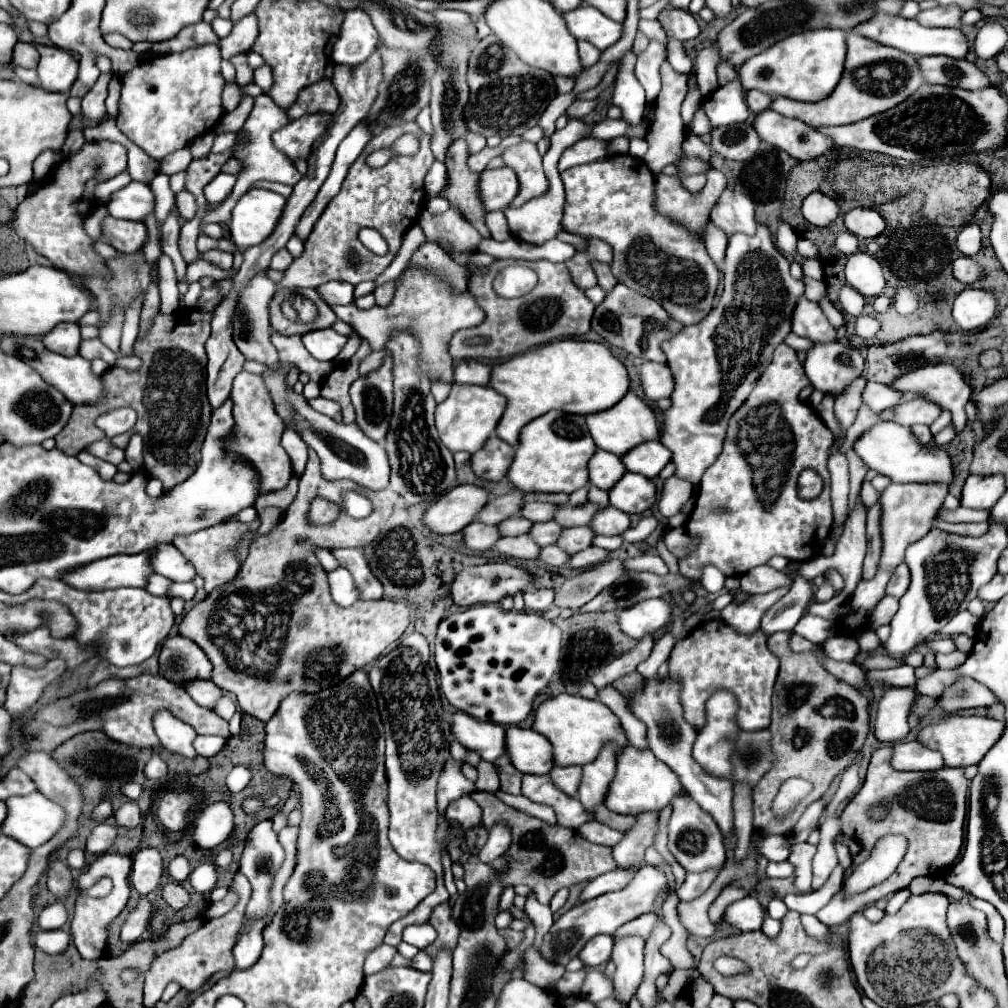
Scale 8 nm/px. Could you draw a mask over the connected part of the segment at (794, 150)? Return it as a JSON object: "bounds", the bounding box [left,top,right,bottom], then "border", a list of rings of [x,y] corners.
{"bounds":[753,109,833,161],"border":[[[771,109],[755,113],[753,129],[761,141],[787,151],[799,161],[815,159],[833,149],[829,139],[825,139],[817,129],[805,125],[799,119],[783,117]]]}

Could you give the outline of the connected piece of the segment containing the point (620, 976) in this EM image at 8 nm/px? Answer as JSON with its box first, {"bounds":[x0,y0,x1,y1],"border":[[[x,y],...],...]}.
{"bounds":[611,935,645,1003],"border":[[[635,935],[627,937],[613,937],[613,955],[611,961],[617,965],[615,971],[615,991],[621,999],[621,1003],[629,1003],[629,999],[635,995],[641,979],[643,979],[643,947],[645,941]]]}

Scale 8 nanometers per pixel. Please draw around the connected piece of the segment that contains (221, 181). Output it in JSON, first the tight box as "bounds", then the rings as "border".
{"bounds":[205,173,235,203],"border":[[[219,173],[205,189],[205,199],[207,203],[221,203],[223,199],[227,199],[227,195],[231,193],[233,189],[233,183],[235,183],[235,175],[227,175],[227,173]]]}

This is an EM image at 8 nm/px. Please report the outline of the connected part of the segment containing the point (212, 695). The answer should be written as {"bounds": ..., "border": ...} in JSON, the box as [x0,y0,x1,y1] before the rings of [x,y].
{"bounds":[183,679,221,709],"border":[[[193,679],[189,683],[183,683],[183,687],[189,693],[189,697],[201,707],[211,709],[215,705],[215,701],[221,697],[221,689],[207,679]]]}

